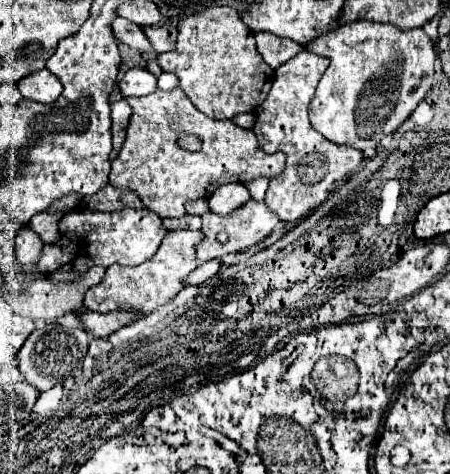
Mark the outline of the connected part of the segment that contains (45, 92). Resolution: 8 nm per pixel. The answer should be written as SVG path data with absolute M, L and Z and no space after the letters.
M44 69L44 71L34 71L30 77L24 77L20 81L20 91L26 99L38 103L54 103L62 93L62 83L54 73Z

